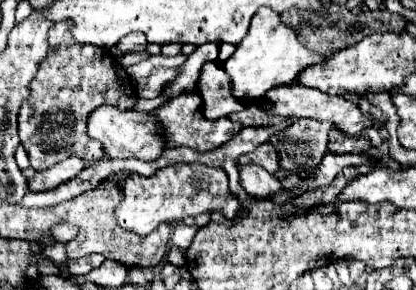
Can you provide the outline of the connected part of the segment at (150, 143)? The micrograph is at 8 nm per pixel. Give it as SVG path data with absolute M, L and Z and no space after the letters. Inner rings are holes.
M101 106L89 116L89 136L99 140L105 148L105 154L111 158L139 158L139 160L157 160L167 148L165 130L159 120L149 112L137 110L119 110L115 106Z

